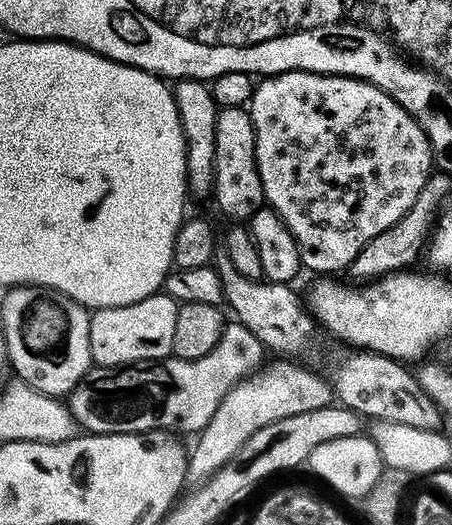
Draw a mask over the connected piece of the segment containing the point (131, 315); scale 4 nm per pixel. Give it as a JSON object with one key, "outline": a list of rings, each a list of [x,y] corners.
{"outline":[[[158,294],[131,302],[131,306],[96,309],[90,315],[92,363],[98,368],[124,368],[166,359],[172,353],[175,342],[177,305],[178,301],[170,296]]]}

